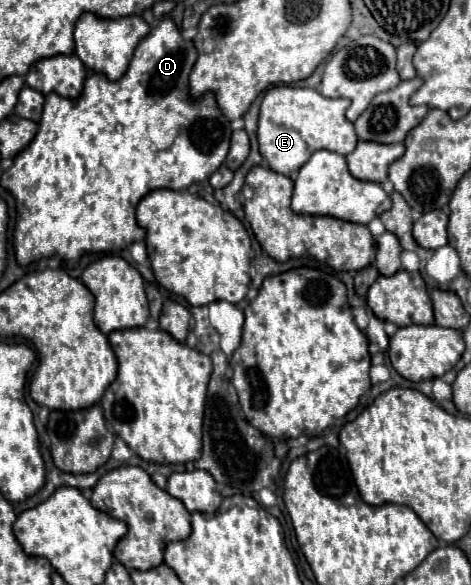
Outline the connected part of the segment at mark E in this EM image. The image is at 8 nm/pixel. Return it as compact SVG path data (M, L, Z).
M275 85L261 103L259 113L259 151L267 159L269 167L281 175L297 173L317 149L329 149L339 155L349 155L357 145L357 133L353 123L345 117L351 101L339 97L329 99L309 87Z

